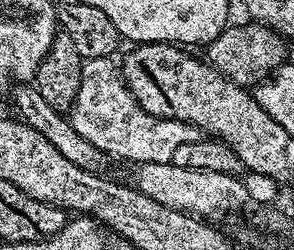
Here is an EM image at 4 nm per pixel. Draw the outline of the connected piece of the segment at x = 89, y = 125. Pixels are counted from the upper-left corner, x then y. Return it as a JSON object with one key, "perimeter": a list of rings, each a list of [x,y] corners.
{"perimeter":[[[99,57],[85,60],[82,67],[82,83],[70,110],[70,120],[74,131],[78,131],[86,143],[94,143],[94,147],[109,158],[121,157],[139,166],[171,161],[174,151],[178,151],[182,143],[201,140],[200,130],[185,121],[150,115],[150,111],[142,108],[128,90],[121,66],[114,62],[112,57]]]}

